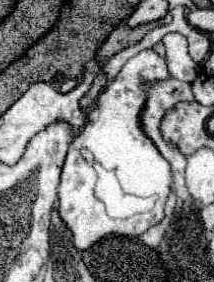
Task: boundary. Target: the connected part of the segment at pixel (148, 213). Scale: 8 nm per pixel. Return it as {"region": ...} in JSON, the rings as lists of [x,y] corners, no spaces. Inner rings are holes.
{"region":[[[151,49],[129,59],[115,81],[99,95],[89,113],[89,123],[71,143],[61,173],[57,211],[73,235],[75,249],[87,251],[107,235],[139,237],[163,219],[171,169],[151,139],[139,129],[137,115],[145,101],[145,81],[167,77],[165,59]]]}

